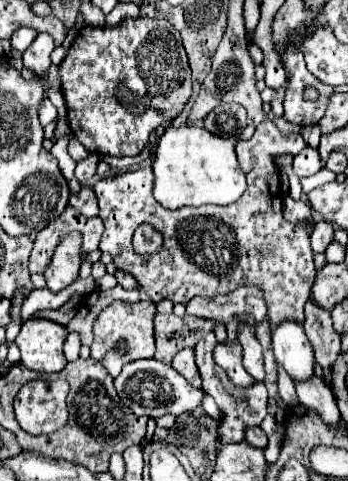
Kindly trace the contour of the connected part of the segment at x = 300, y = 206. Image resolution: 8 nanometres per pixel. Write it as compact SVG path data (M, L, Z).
M288 195L284 199L284 219L286 221L306 221L306 219L312 219L312 213L304 201L294 201Z

